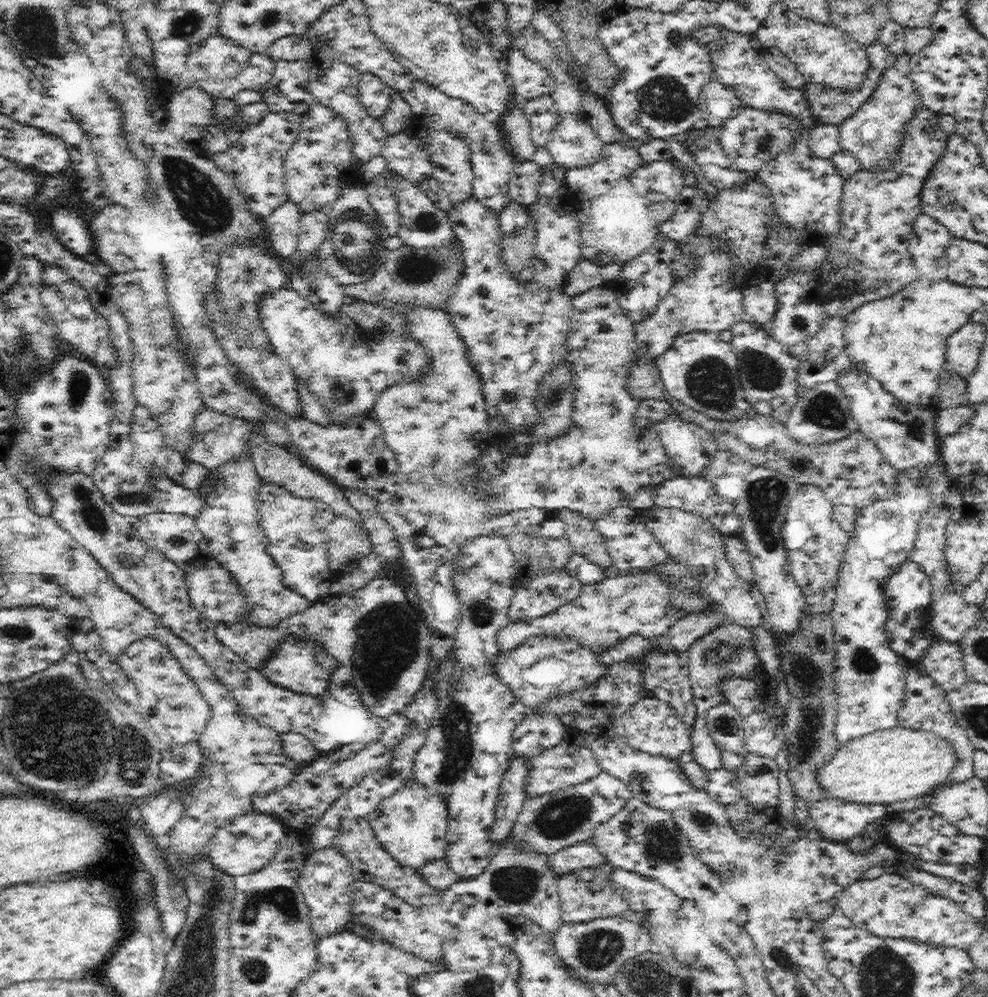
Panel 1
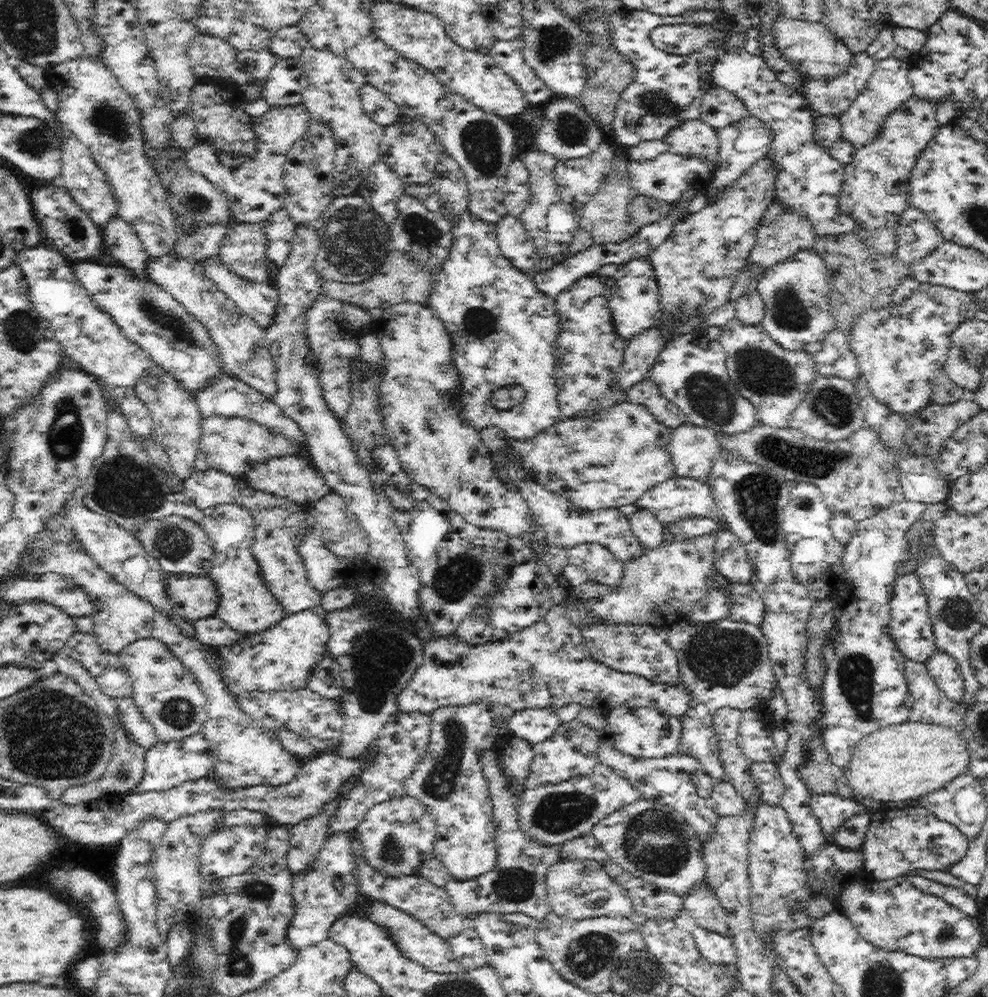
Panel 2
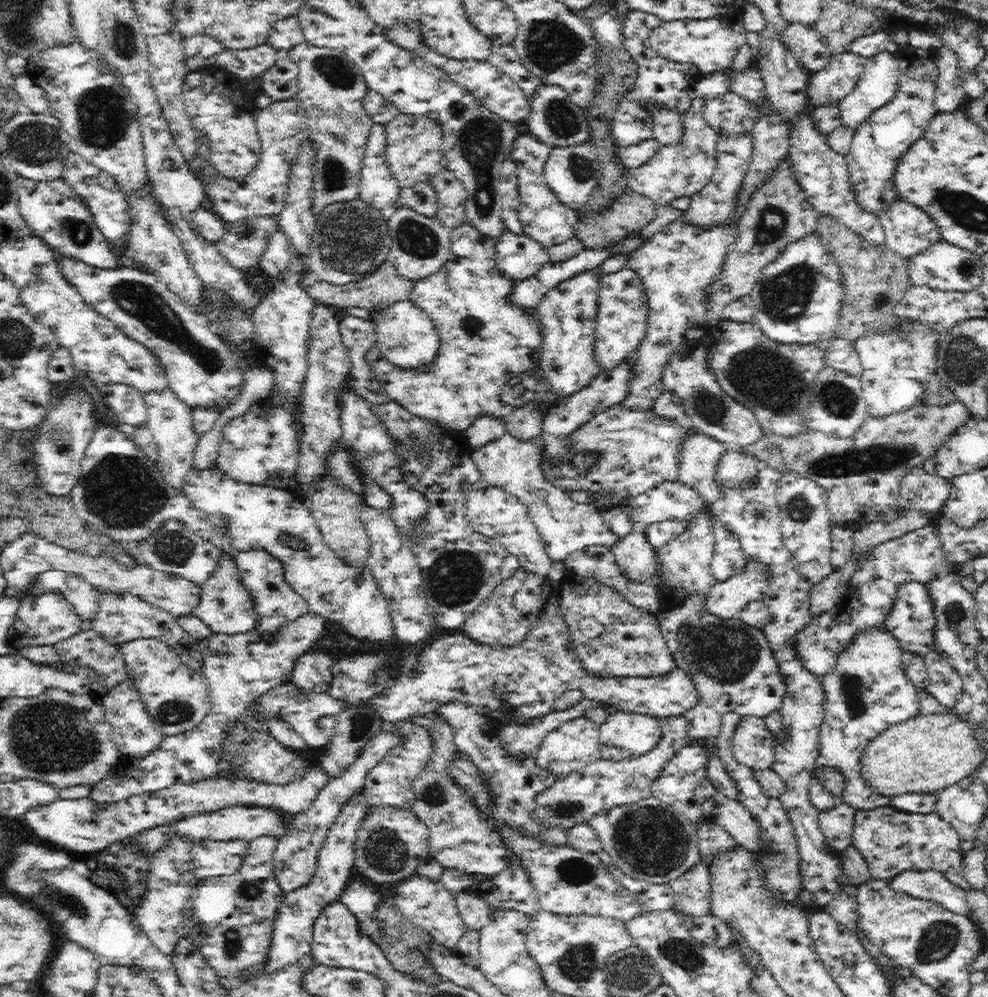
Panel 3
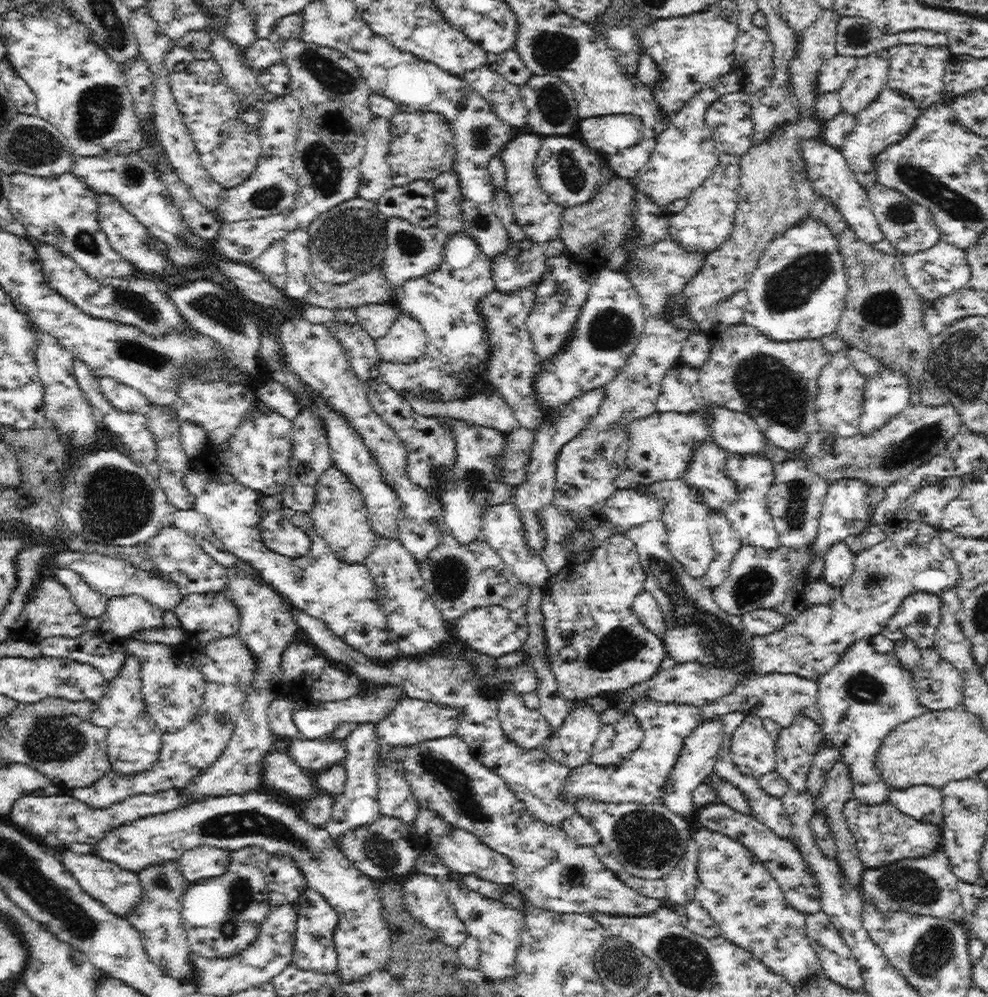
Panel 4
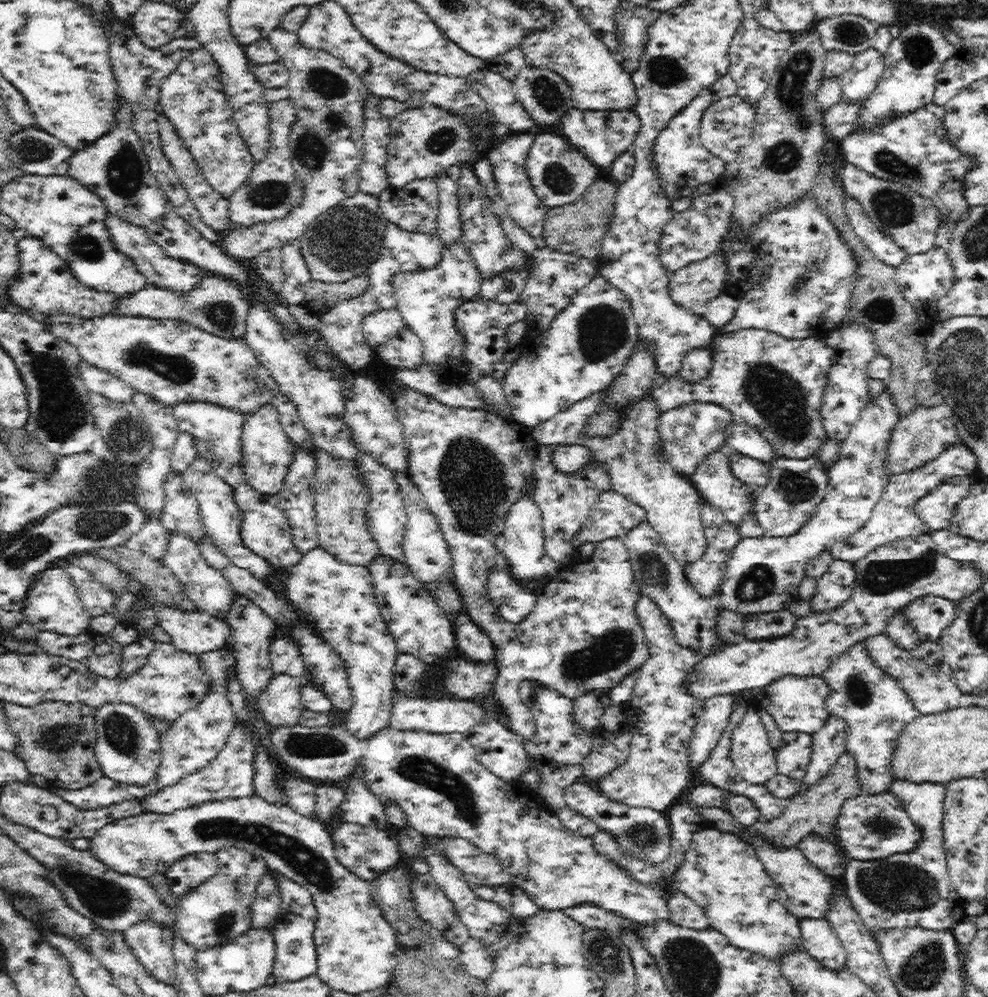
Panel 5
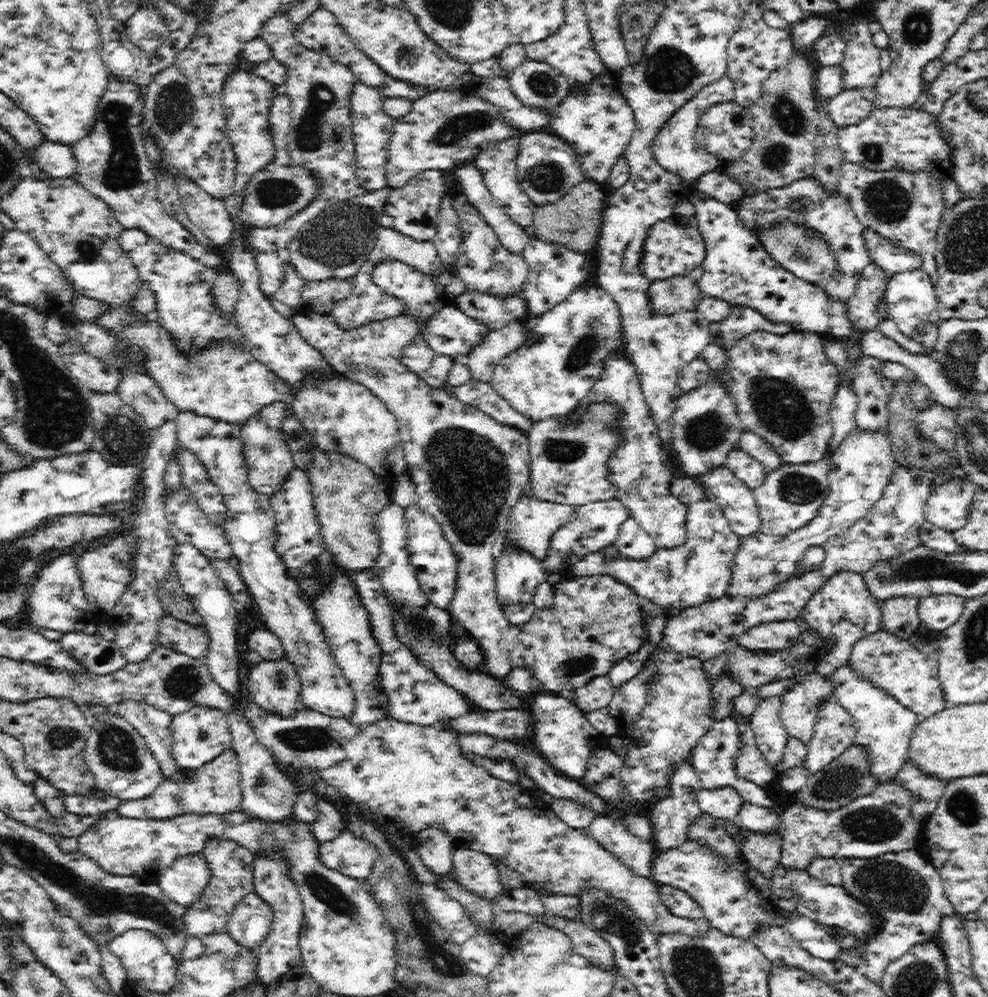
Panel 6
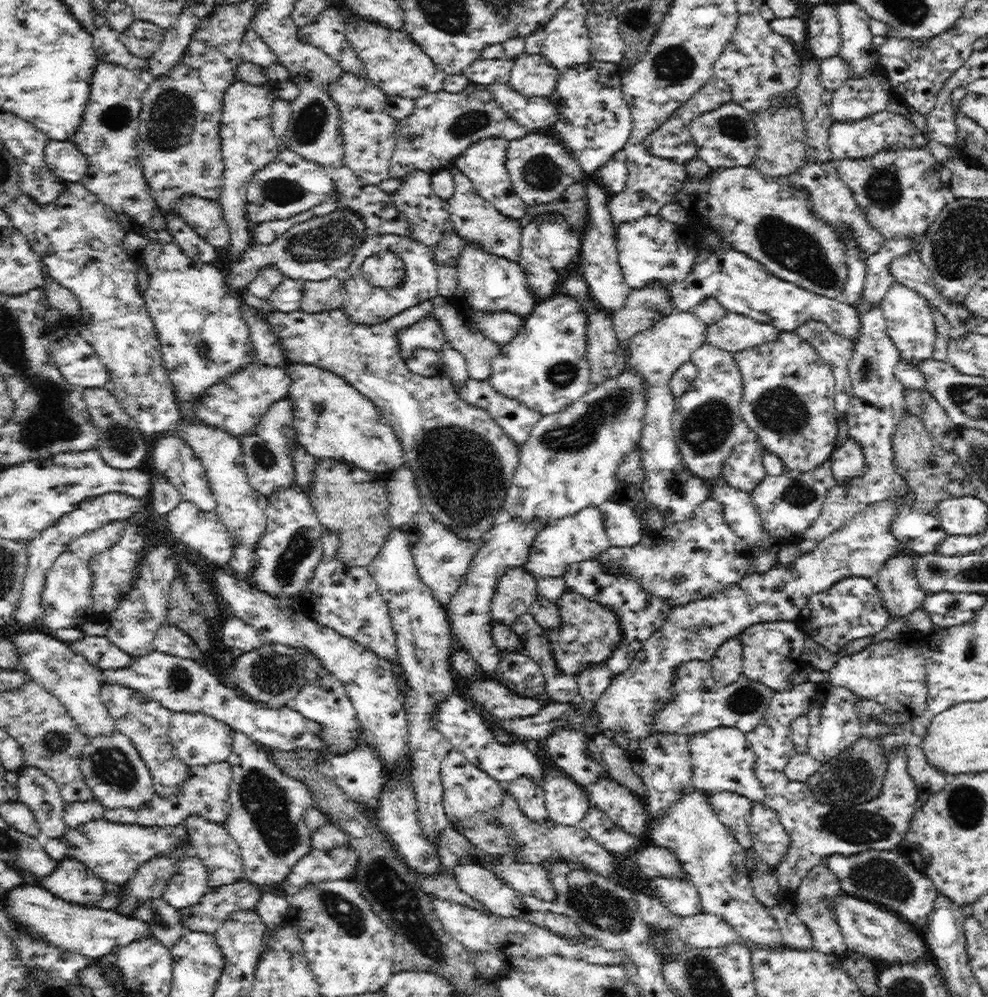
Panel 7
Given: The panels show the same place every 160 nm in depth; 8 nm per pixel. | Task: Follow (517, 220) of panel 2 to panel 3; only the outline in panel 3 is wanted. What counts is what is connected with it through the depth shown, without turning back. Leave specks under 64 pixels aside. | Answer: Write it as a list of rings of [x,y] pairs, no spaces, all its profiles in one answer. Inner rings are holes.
[[[506,228],[495,242],[500,271],[516,282],[533,276],[550,261],[545,247],[523,232]]]

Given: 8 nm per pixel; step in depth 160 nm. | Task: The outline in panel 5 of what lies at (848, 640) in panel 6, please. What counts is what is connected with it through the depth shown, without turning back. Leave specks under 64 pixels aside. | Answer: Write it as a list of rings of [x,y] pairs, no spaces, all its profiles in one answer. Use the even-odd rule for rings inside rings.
[[[833,558],[828,572],[817,579],[817,591],[811,600],[813,610],[834,608],[848,600],[855,580],[854,563]]]

